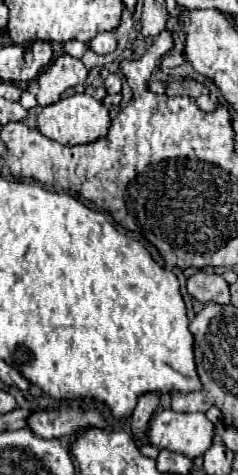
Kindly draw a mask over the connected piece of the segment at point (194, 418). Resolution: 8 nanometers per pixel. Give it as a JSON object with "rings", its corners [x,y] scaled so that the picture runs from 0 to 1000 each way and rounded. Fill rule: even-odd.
{"rings":[[[710,859],[634,880],[618,926],[676,947],[702,943],[828,964],[895,931],[895,893],[853,867],[735,867]]]}

